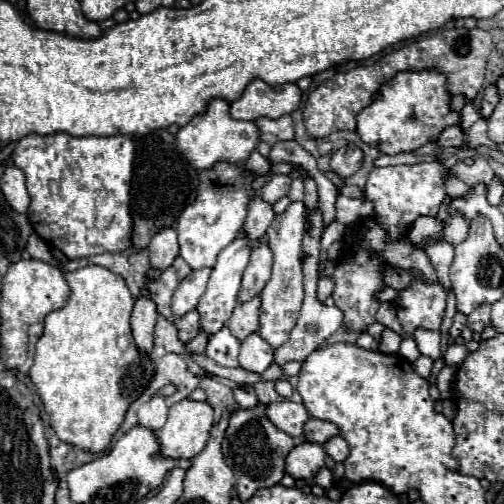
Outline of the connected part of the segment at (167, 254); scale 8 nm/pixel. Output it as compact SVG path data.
M161 228L149 242L147 246L149 252L149 260L153 268L165 270L173 264L175 256L179 254L179 246L177 246L177 232L173 228Z

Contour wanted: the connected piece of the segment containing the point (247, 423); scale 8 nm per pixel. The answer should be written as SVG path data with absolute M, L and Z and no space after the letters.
M259 402L255 408L249 410L235 410L229 418L229 426L225 430L223 438L223 454L225 462L233 466L233 474L237 478L237 496L241 502L249 500L257 490L269 488L281 482L285 474L285 458L289 450L295 446L295 440L285 434L283 430L277 430L269 418L265 418L265 404Z

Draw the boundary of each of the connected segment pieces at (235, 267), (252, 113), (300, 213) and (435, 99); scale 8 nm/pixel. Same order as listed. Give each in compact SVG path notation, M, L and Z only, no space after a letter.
M241 234L225 250L221 250L221 254L217 256L217 264L213 266L213 272L211 272L211 278L209 278L209 284L207 284L207 290L201 296L199 306L197 306L197 312L201 316L201 330L205 330L207 334L213 334L213 332L221 330L221 326L233 314L233 308L237 304L237 292L239 292L239 286L241 286L241 276L243 276L245 266L249 262L249 254L257 246L261 246L261 242L263 240L251 240L249 236Z
M253 80L253 82L245 88L243 96L231 104L231 116L237 118L237 120L257 120L257 118L261 118L261 116L275 120L275 118L281 118L281 116L291 114L293 110L297 110L299 104L301 104L301 90L299 90L297 84L285 84L281 92L275 92L275 90L273 90L271 86L267 86L263 80Z
M291 202L283 214L277 214L271 226L267 228L267 244L273 252L273 272L271 280L265 284L261 292L261 328L259 334L265 338L273 348L281 346L289 332L293 330L301 302L303 302L303 270L301 270L301 240L305 232L305 204L303 202Z
M403 70L397 72L389 82L385 82L373 96L373 102L363 108L357 114L357 136L369 144L369 146L377 146L377 150L381 150L381 154L401 154L401 152L413 152L419 150L421 146L425 146L427 142L435 142L441 134L441 130L449 128L449 126L459 126L461 124L461 114L451 110L451 94L447 90L447 78L445 74L441 74L439 70Z

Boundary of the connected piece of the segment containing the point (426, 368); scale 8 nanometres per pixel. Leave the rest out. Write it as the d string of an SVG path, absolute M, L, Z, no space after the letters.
M419 356L415 362L413 362L413 368L415 372L421 376L421 378L429 378L431 376L431 368L433 368L433 360L427 358L427 356Z

